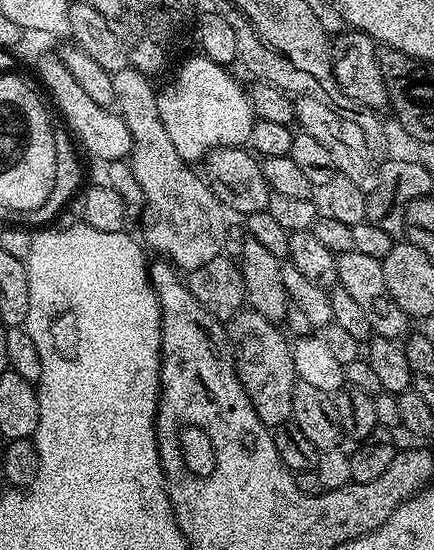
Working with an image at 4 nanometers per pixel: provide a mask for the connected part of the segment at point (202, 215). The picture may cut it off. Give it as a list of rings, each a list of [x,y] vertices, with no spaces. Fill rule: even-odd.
[[[131,66],[112,77],[115,105],[131,137],[131,170],[145,192],[147,206],[141,218],[143,235],[148,245],[159,252],[156,254],[171,260],[177,269],[185,273],[196,270],[224,252],[224,239],[229,228],[228,222],[225,223],[225,207],[218,194],[209,189],[210,184],[181,159],[170,142],[165,125],[161,123],[156,101],[158,94],[150,83],[152,80]]]

